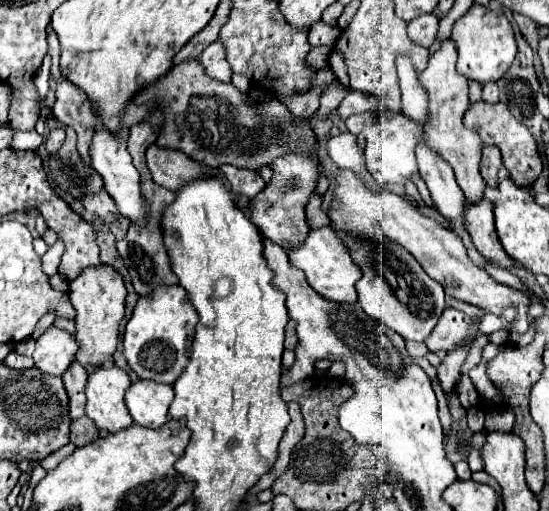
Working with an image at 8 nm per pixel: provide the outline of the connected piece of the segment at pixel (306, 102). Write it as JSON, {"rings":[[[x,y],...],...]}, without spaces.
{"rings":[[[314,87],[312,93],[304,93],[304,95],[292,95],[292,97],[282,97],[282,103],[286,105],[286,109],[298,117],[312,117],[318,111],[318,101],[320,101],[320,93],[324,87]]]}

